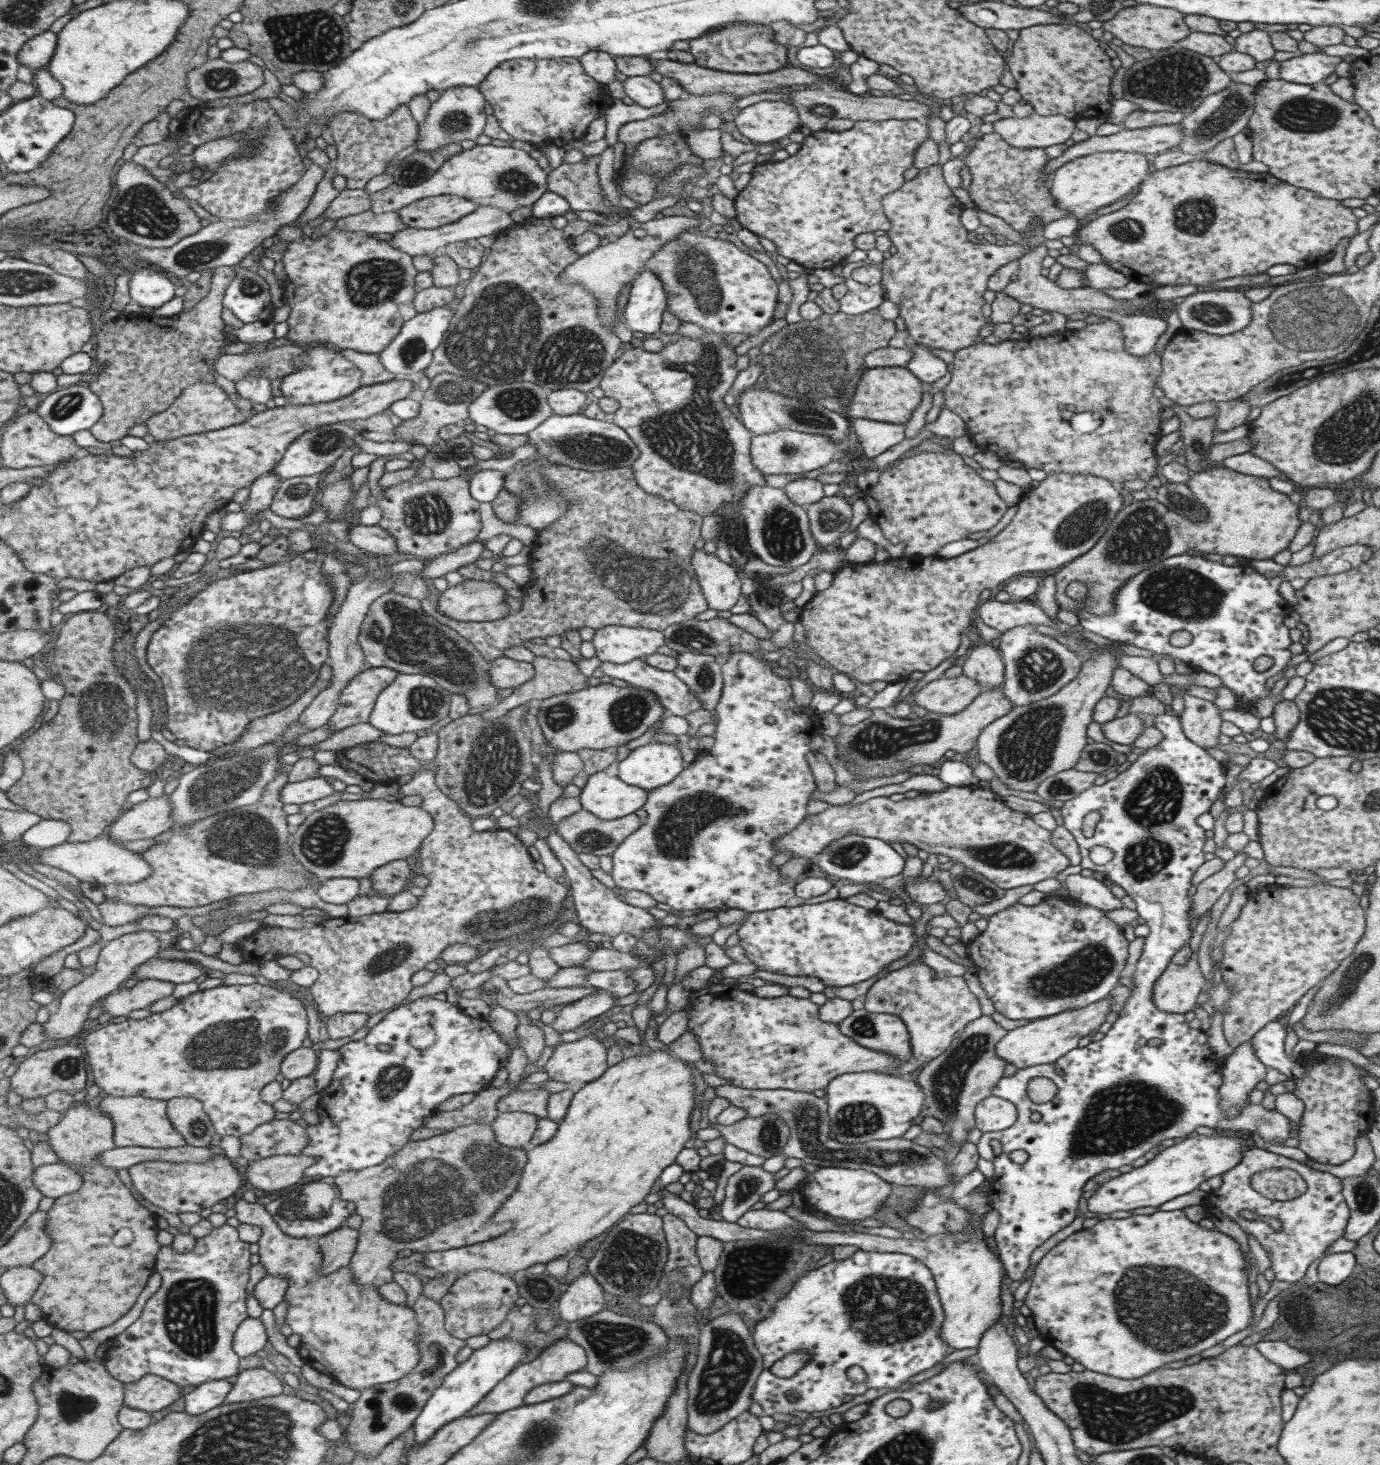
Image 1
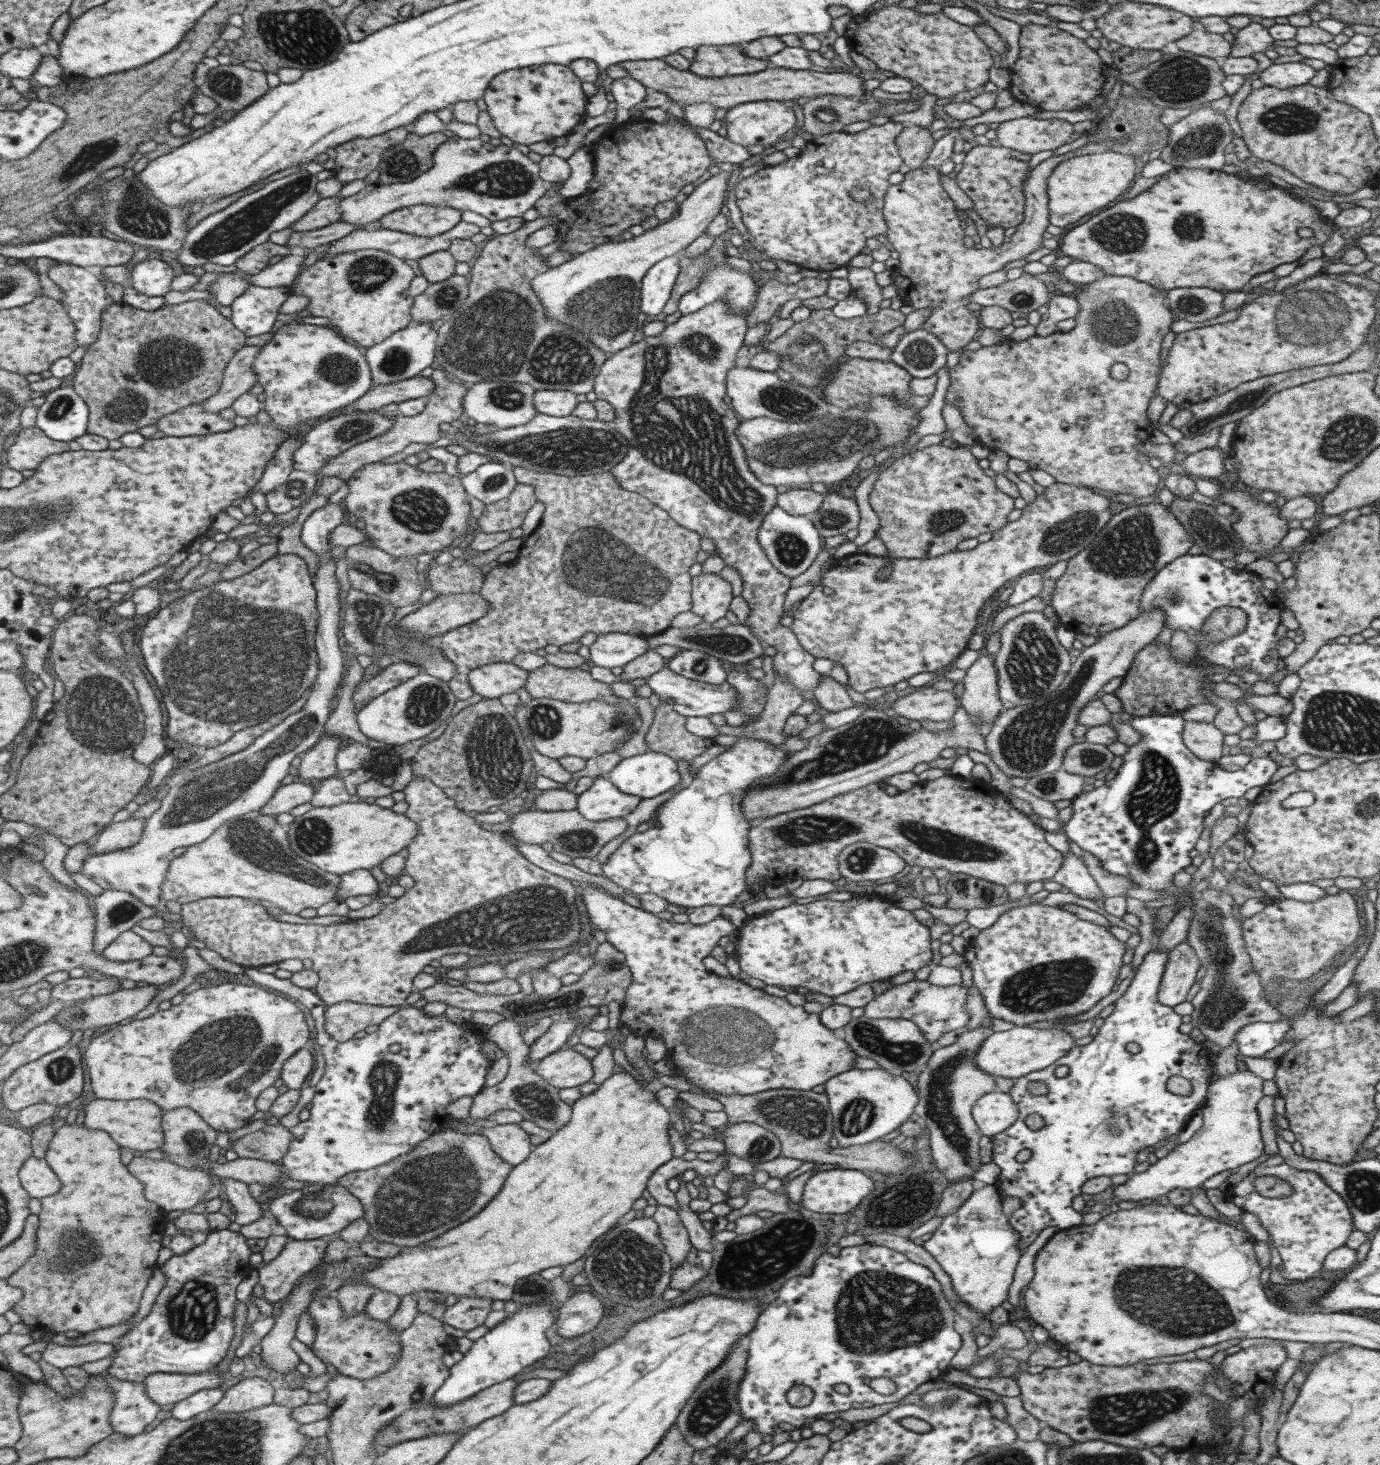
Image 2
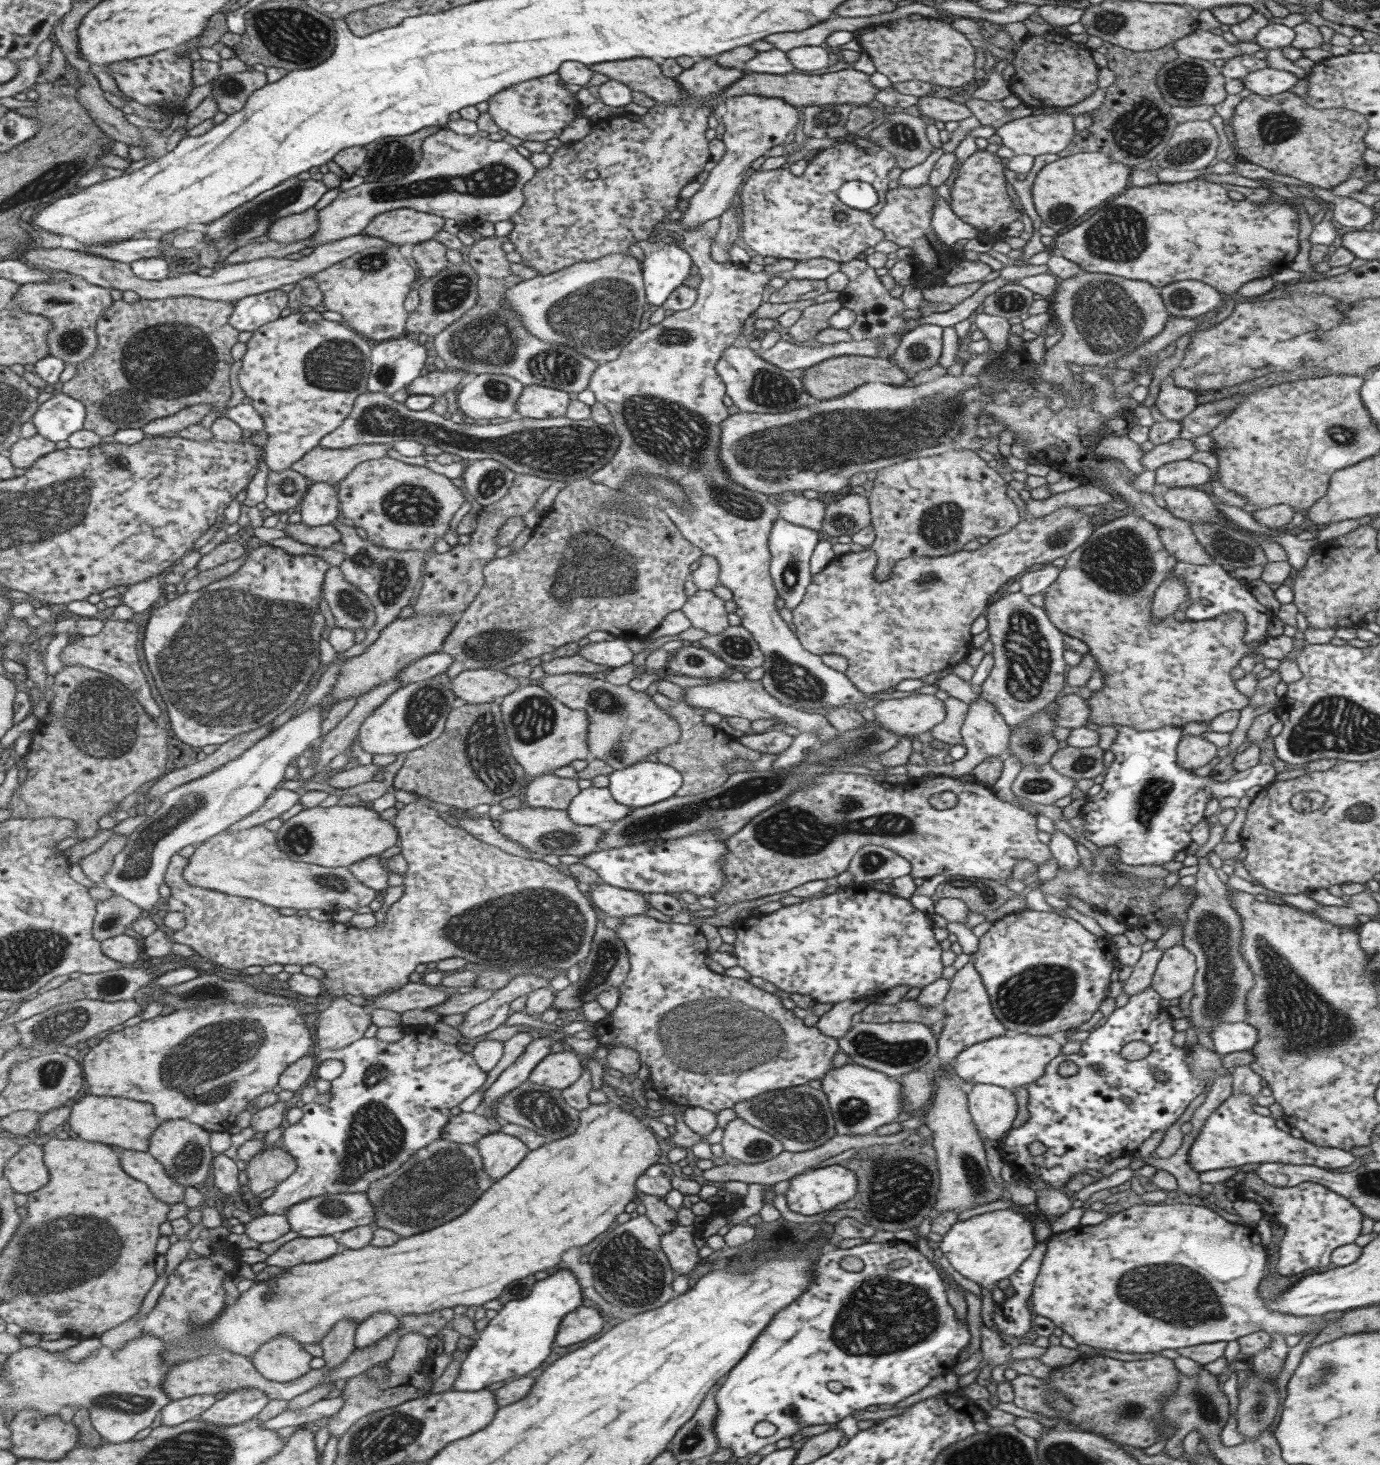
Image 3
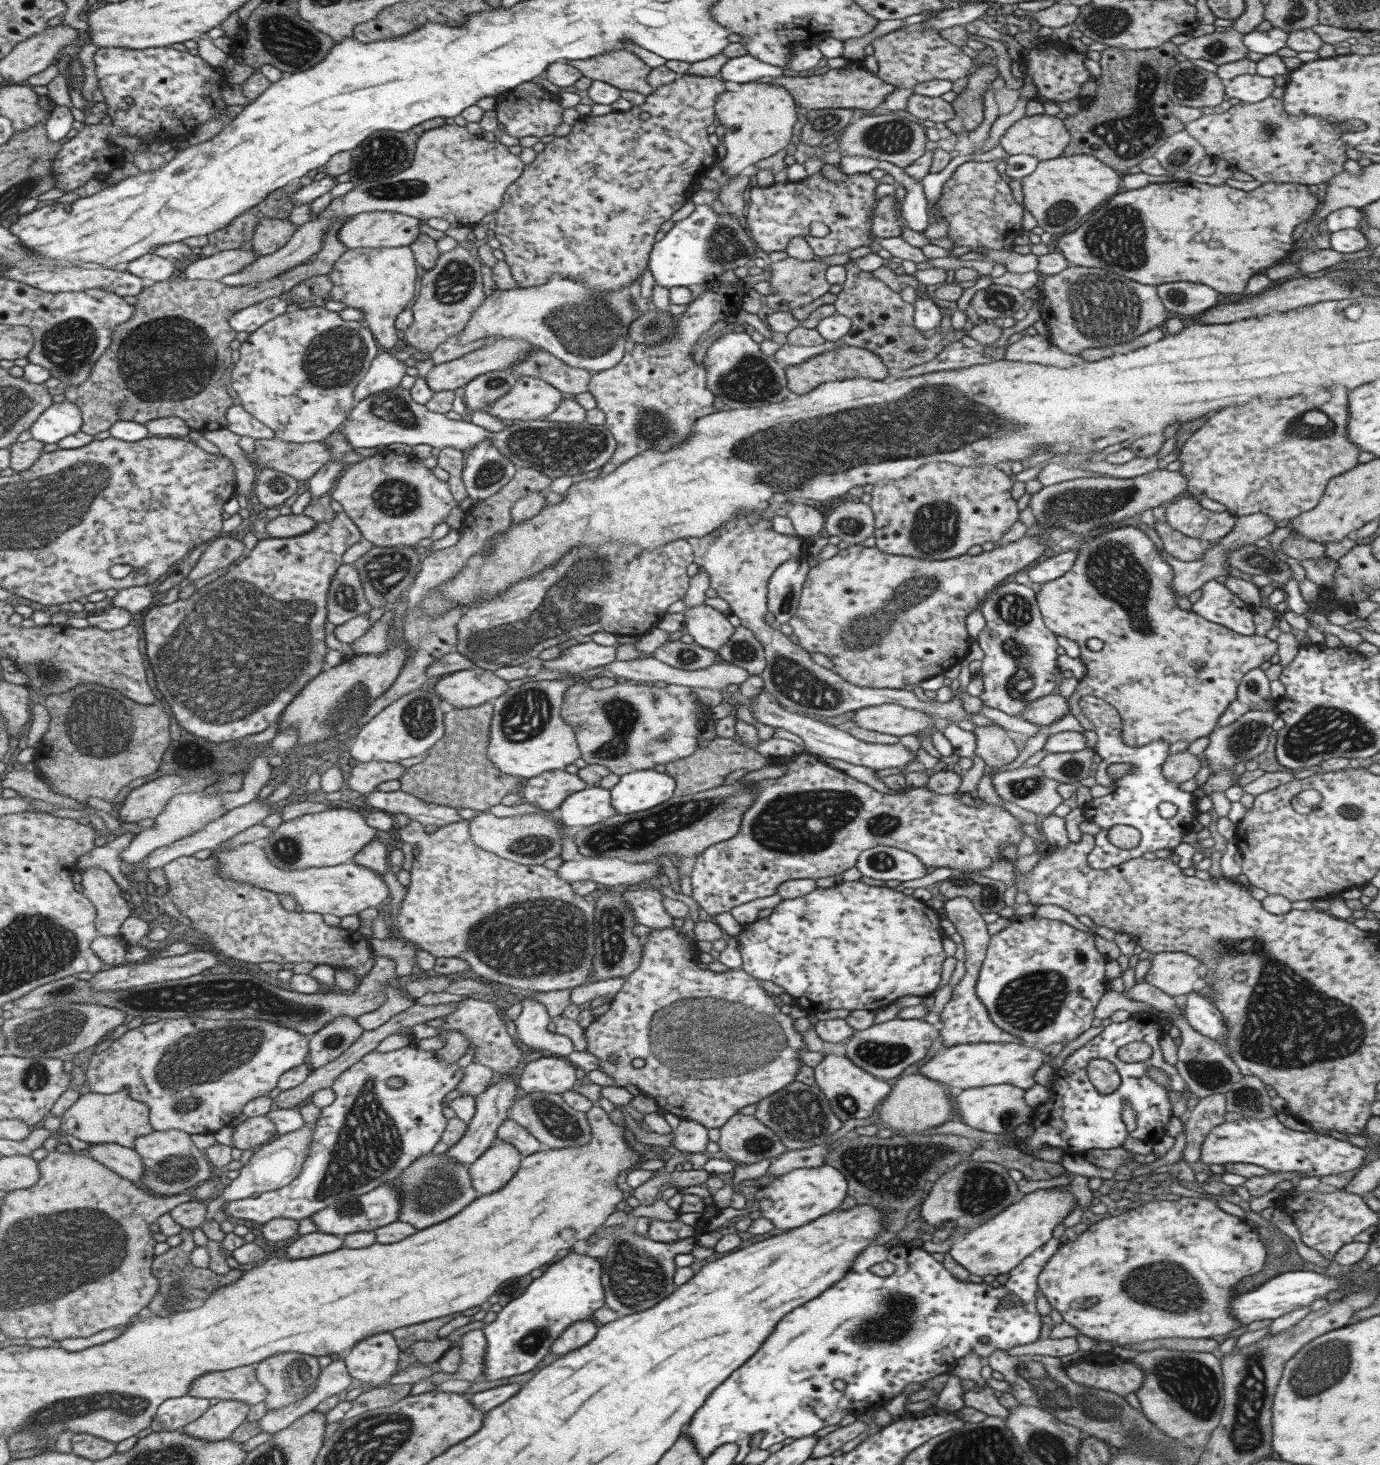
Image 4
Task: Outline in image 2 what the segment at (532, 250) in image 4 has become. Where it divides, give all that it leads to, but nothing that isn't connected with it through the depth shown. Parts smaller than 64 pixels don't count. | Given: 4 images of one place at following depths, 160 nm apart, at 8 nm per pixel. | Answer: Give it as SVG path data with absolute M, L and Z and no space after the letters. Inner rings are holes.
M742 44L730 46L698 46L688 70L697 76L739 76L770 68L768 57L749 58L741 51ZM629 116L624 128L623 123L613 123L589 147L593 174L587 181L587 190L573 200L563 200L557 193L563 182L551 183L547 192L543 193L533 206L535 211L539 212L538 218L551 217L548 226L555 229L558 250L569 253L573 258L588 252L591 248L615 241L617 235L627 231L630 226L639 225L642 219L658 216L653 210L658 204L673 199L685 184L697 183L707 175L706 169L712 164L699 135L690 127L690 123L682 122L681 119L655 123Z

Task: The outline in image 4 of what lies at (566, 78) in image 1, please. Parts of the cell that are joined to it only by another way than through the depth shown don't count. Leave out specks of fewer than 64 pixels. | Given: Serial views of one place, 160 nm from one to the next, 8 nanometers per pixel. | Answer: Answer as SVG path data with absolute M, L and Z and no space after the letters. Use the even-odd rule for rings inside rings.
M529 81L517 85L511 92L498 97L494 111L499 124L503 124L504 130L513 138L523 138L523 136L547 136L552 134L556 126L561 124L562 108L557 101L557 94L551 93L537 83Z

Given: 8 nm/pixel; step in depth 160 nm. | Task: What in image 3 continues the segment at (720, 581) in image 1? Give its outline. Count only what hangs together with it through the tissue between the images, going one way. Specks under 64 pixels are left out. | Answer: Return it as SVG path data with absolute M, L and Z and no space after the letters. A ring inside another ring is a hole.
M696 590L691 597L686 598L680 611L687 617L690 626L704 630L708 635L719 634L728 627L723 600L717 598L710 590Z

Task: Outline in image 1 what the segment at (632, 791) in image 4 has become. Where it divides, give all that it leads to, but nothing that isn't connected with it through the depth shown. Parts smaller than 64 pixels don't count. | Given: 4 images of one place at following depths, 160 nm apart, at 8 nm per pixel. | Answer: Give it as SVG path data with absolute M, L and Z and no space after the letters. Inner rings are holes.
M651 742L618 762L616 777L645 791L669 784L685 767L677 747Z

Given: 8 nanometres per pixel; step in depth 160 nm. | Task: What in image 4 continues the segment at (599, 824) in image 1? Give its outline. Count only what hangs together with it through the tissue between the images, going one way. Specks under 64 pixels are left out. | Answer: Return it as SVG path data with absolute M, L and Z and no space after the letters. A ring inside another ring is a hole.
M482 812L470 819L468 833L473 844L517 864L537 865L559 856L561 839L571 837L573 829L565 828L554 812L539 812L498 818Z

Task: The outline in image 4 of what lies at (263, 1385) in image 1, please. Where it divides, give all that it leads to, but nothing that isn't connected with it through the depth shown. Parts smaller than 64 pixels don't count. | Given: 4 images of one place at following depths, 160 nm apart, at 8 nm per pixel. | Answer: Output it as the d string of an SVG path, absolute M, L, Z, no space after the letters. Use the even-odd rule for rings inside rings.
M220 1400L209 1410L182 1429L182 1432L203 1440L227 1440L233 1432L246 1423L251 1405L242 1400Z

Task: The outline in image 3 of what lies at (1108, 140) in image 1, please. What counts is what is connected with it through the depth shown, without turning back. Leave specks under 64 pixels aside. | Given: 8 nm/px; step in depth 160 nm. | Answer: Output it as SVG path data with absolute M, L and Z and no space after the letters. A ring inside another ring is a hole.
M896 183L885 192L885 204L873 218L873 227L881 231L884 240L897 244L899 248L913 250L912 264L915 267L913 285L923 288L929 285L960 285L977 282L987 276L991 269L983 262L968 262L955 258L951 248L946 247L931 229L931 212L935 204L935 188L922 184L915 189L907 189Z

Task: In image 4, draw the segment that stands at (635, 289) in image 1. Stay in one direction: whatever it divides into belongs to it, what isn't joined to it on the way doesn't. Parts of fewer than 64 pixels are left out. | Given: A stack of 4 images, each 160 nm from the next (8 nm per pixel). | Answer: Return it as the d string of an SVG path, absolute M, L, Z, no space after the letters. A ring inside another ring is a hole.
M695 205L695 210L687 218L675 222L659 242L654 242L646 269L654 282L665 288L703 284L718 280L727 270L743 267L755 258L754 247L736 217L725 210L717 214L709 206Z

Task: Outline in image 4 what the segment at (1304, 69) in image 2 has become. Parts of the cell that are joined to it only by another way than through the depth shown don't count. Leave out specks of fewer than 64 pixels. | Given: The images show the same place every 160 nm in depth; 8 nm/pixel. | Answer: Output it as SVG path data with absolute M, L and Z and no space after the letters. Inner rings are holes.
M1255 74L1239 75L1222 81L1224 93L1228 98L1237 98L1241 102L1259 102L1269 97L1273 88L1281 84L1275 77Z

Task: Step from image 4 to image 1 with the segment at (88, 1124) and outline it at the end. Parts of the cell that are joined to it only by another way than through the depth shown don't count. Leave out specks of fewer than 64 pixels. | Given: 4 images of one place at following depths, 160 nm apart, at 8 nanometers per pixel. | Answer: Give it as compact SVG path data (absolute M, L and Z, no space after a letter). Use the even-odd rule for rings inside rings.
M108 1096L99 1104L114 1122L116 1147L181 1148L186 1141L173 1126L168 1115L168 1101L145 1098L144 1096Z

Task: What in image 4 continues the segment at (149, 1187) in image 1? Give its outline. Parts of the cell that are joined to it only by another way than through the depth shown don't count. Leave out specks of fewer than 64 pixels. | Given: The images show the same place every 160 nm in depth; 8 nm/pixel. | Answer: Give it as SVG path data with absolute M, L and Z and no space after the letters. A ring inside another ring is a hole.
M101 1143L91 1145L91 1148L85 1152L89 1152L93 1159L135 1184L143 1180L145 1163L141 1159L141 1154L137 1153L133 1147L123 1147L115 1143Z

